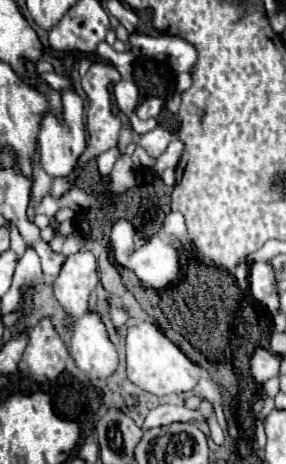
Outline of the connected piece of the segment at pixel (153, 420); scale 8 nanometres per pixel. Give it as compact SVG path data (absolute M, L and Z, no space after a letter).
M202 401L202 407L198 411L192 411L188 407L178 407L178 405L160 405L146 415L142 429L148 431L148 429L170 425L176 421L184 421L184 423L200 421L200 419L206 419L210 413L212 413L212 405L208 401Z

